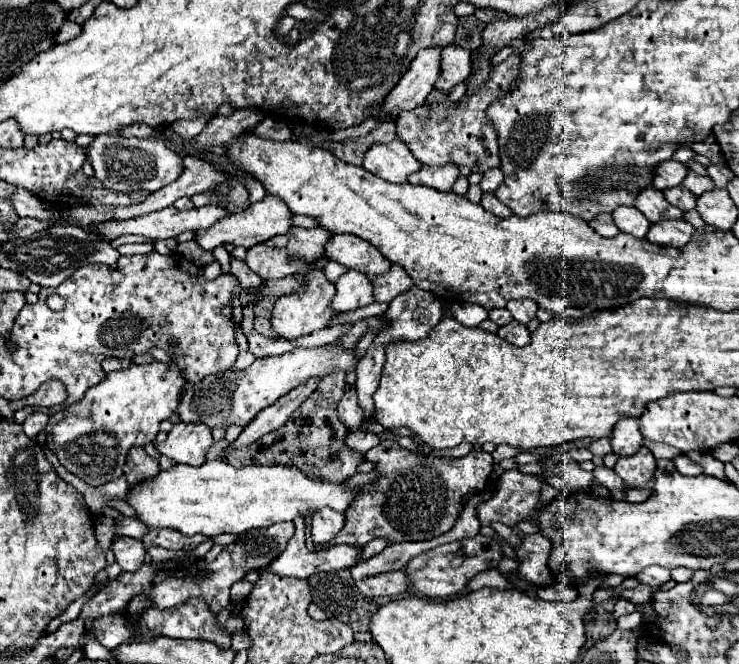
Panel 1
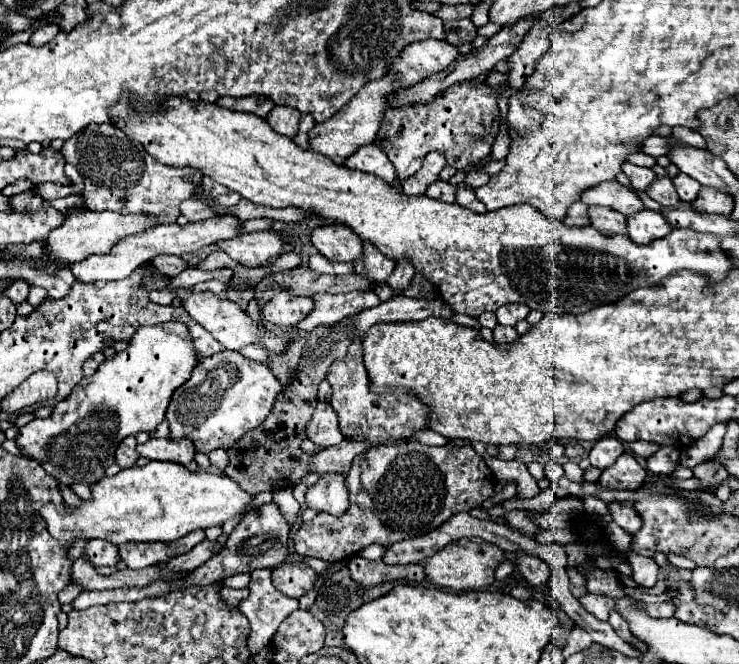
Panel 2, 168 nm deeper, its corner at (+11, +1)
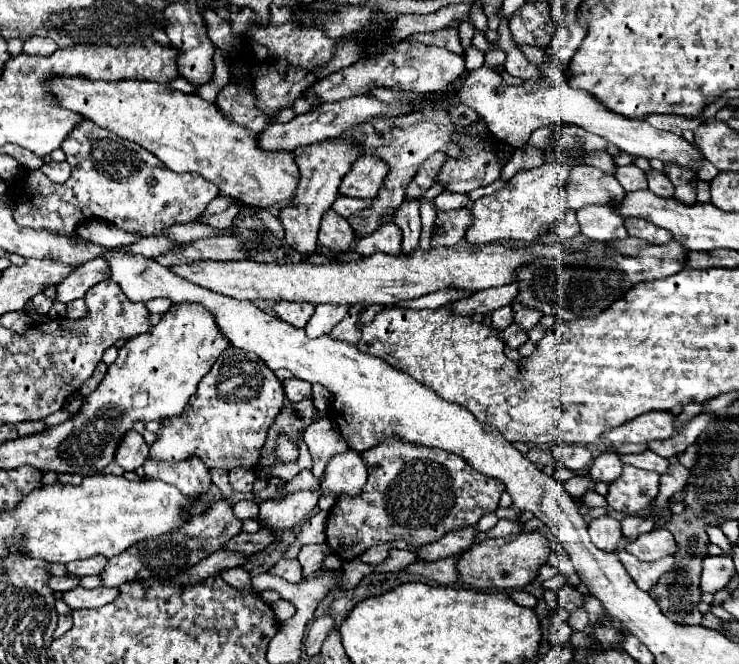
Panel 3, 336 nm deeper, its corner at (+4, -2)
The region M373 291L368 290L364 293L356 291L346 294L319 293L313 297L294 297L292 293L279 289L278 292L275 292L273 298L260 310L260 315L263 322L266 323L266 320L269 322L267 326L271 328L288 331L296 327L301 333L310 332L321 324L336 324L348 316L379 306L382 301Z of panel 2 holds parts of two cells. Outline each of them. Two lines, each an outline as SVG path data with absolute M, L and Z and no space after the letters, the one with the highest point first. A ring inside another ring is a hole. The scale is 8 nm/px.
M279 289L260 310L260 315L263 322L269 322L267 326L288 331L311 313L312 306L312 297L294 297L292 293Z
M374 290L346 294L319 293L312 297L313 310L297 323L301 333L313 331L321 324L336 324L348 316L359 314L363 310L373 309L382 304Z

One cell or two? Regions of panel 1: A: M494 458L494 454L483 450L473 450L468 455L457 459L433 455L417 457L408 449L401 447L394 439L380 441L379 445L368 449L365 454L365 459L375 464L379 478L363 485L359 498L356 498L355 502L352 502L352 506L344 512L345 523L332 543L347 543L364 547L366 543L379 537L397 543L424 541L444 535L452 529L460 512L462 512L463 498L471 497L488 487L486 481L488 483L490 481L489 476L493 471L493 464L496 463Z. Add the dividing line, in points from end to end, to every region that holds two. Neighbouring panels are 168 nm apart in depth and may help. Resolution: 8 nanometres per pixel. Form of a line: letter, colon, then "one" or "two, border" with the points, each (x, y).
A: one

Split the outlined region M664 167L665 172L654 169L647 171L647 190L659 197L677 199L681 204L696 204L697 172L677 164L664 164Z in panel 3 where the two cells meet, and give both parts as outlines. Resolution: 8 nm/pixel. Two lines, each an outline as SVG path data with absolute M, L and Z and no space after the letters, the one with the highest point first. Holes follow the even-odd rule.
M664 164L665 176L673 183L673 199L681 204L692 205L697 203L696 185L697 172L693 169L683 168L677 164Z
M651 169L647 171L647 181L649 185L647 190L652 191L659 197L673 198L673 183L665 176L665 172Z

